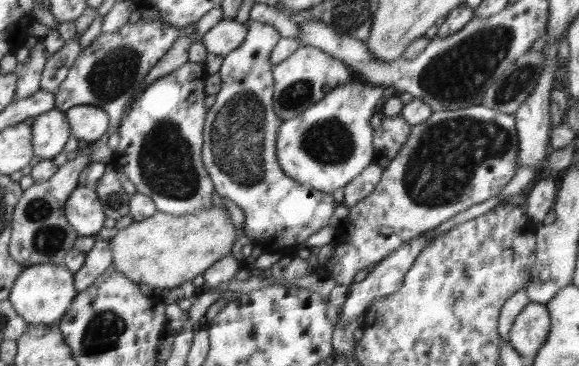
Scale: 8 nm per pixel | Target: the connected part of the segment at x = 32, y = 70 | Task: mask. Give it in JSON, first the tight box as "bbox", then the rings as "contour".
{"bbox":[16,36,49,99],"contour":[[[40,36],[35,46],[29,50],[28,61],[19,62],[17,65],[16,99],[28,99],[30,95],[38,93],[41,89],[41,73],[49,56],[44,49],[44,38]]]}

